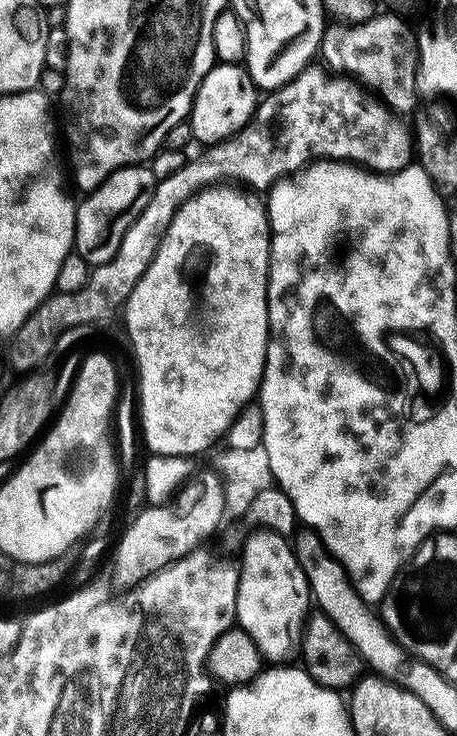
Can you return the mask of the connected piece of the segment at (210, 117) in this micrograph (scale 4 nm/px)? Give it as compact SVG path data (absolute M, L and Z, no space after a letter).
M217 63L216 67L210 70L210 74L202 78L202 86L198 86L192 103L190 123L193 141L201 140L201 145L211 146L240 132L252 120L257 103L256 84L248 77L244 66Z

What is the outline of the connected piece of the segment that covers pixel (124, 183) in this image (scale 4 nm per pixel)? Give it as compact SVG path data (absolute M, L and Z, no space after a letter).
M133 166L130 168L120 168L114 174L110 174L106 178L106 182L102 182L92 192L87 193L76 205L76 243L74 245L75 255L81 256L83 260L90 266L97 264L105 264L110 258L114 258L114 254L118 250L118 245L122 243L122 237L126 234L126 230L130 230L130 226L134 222L134 218L138 218L138 214L142 214L142 210L150 202L150 194L154 194L156 189L156 175L148 166Z

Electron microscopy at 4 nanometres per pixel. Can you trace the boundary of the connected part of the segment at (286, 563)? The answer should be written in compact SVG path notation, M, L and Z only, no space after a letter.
M260 526L244 540L244 549L238 555L238 598L236 599L236 624L246 630L254 638L260 655L268 662L284 662L292 651L301 647L304 638L304 626L308 623L310 605L313 603L312 591L308 589L306 574L302 574L302 566L296 557L296 549L289 537L272 528Z

